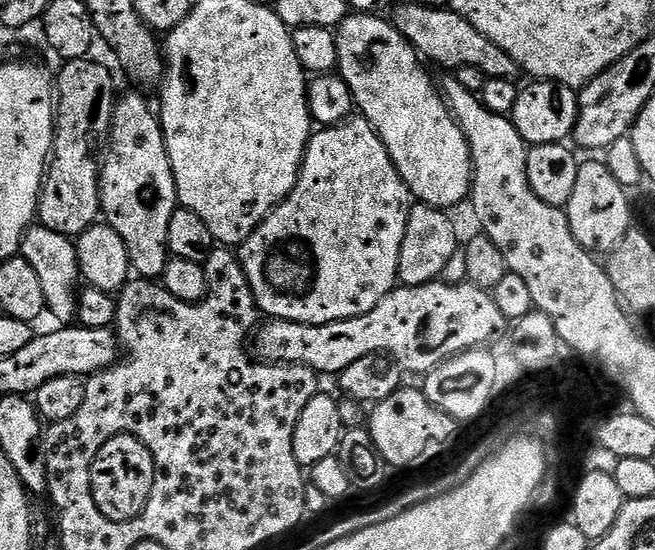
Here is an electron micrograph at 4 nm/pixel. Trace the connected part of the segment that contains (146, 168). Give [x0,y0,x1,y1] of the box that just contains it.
[100,92,178,280]

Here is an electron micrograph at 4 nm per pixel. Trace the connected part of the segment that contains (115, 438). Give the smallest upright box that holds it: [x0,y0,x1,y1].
[91,433,155,523]

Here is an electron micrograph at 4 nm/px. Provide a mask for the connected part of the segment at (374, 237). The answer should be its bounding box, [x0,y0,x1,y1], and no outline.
[239,118,414,324]

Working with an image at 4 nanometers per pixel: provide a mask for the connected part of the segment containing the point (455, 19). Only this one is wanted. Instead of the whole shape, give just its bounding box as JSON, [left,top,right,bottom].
[394,2,517,80]

